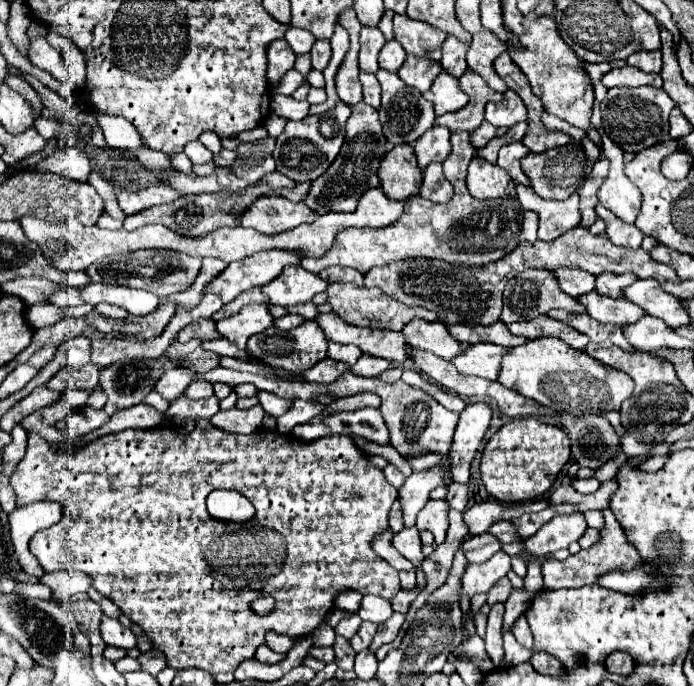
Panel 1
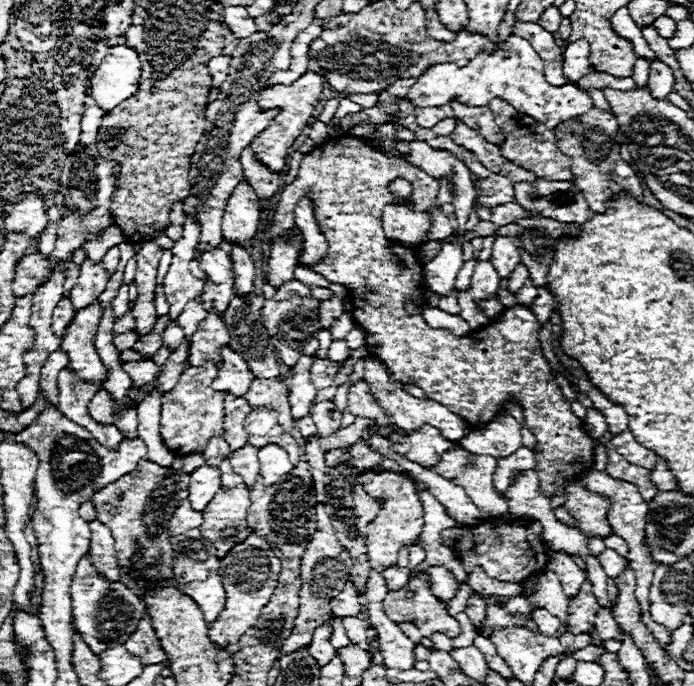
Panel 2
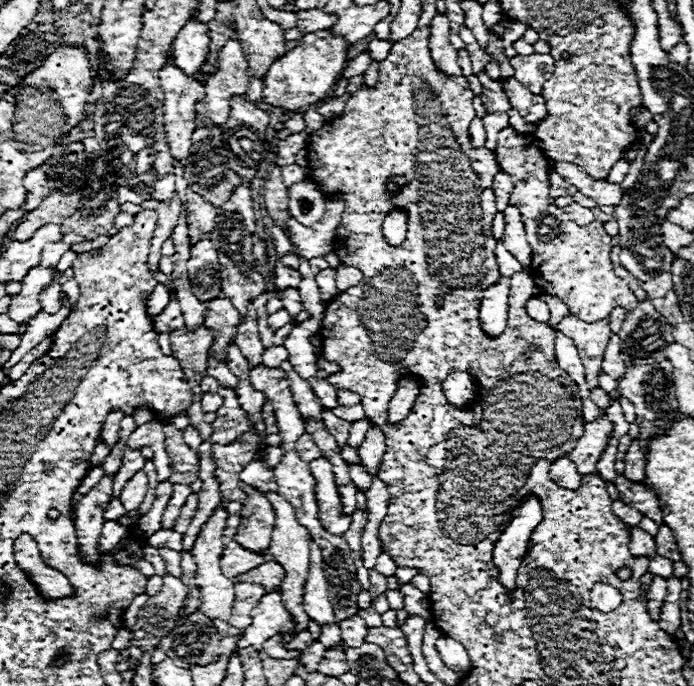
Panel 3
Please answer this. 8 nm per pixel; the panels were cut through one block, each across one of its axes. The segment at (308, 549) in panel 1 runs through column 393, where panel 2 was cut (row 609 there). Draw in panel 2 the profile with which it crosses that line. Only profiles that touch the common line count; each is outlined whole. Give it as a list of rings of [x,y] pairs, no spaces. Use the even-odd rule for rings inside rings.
[[[586,578],[578,594],[568,600],[568,632],[584,634],[594,626],[598,602],[592,594],[592,582]],[[488,596],[486,600],[486,620],[484,620],[484,634],[490,636],[492,630],[504,628],[504,626],[526,626],[532,616],[512,616],[496,602],[498,596]]]

